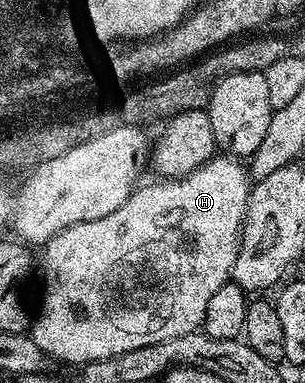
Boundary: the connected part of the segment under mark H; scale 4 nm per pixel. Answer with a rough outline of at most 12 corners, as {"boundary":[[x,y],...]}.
{"boundary":[[215,156],[56,232],[28,335],[79,366],[193,334],[252,189]]}

